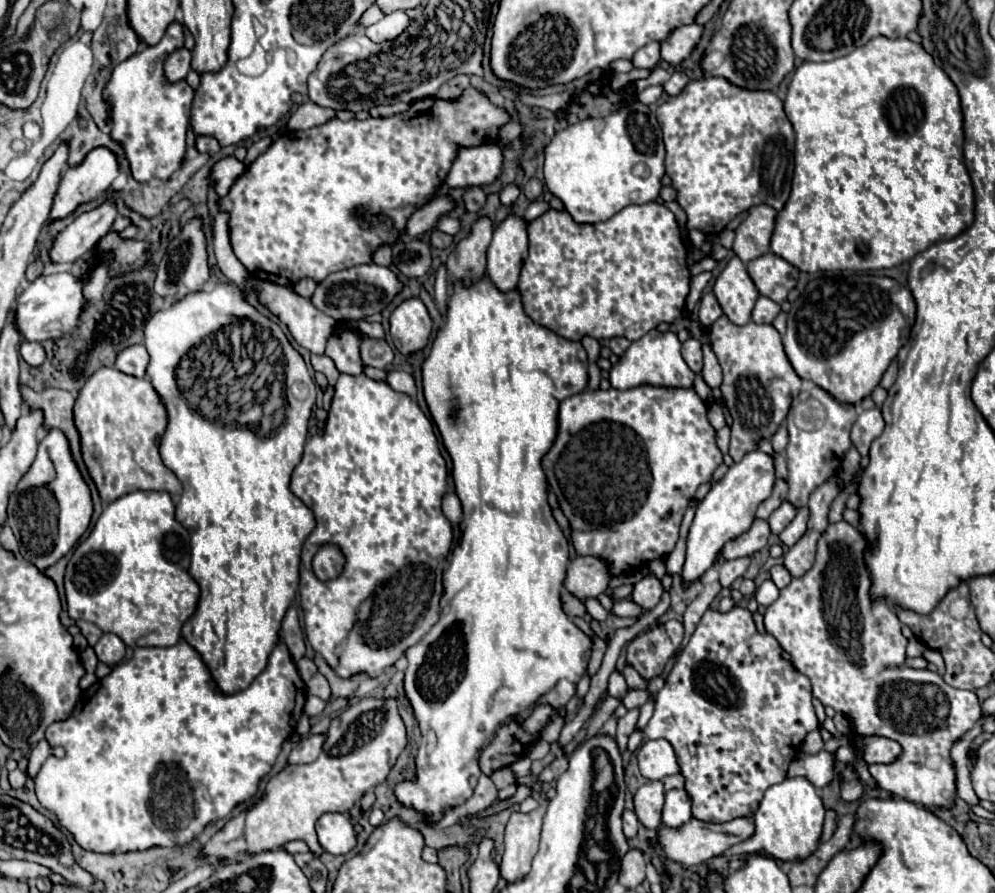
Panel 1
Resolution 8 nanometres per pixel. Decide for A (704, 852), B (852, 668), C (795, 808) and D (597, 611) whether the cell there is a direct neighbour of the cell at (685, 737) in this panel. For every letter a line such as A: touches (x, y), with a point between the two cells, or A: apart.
A: touches (721, 822)
B: touches (805, 675)
C: touches (764, 794)
D: apart

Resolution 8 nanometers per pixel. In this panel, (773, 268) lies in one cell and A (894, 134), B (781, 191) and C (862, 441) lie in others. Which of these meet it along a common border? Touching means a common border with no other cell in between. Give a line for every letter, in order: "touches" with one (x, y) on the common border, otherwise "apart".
A: touches (785, 260)
B: apart
C: apart

